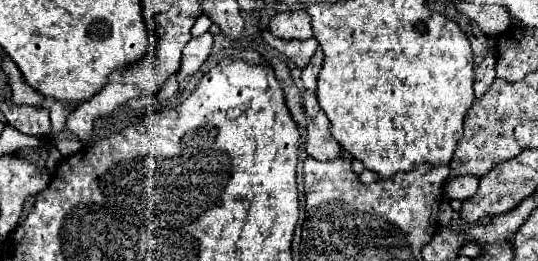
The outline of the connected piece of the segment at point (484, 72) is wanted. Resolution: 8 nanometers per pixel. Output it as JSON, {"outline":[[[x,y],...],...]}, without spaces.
{"outline":[[[490,54],[484,58],[484,62],[480,66],[476,66],[476,82],[474,82],[474,92],[476,92],[476,100],[480,100],[486,90],[490,88],[492,80],[496,78],[496,72],[494,72],[494,64],[496,64],[496,56]]]}

